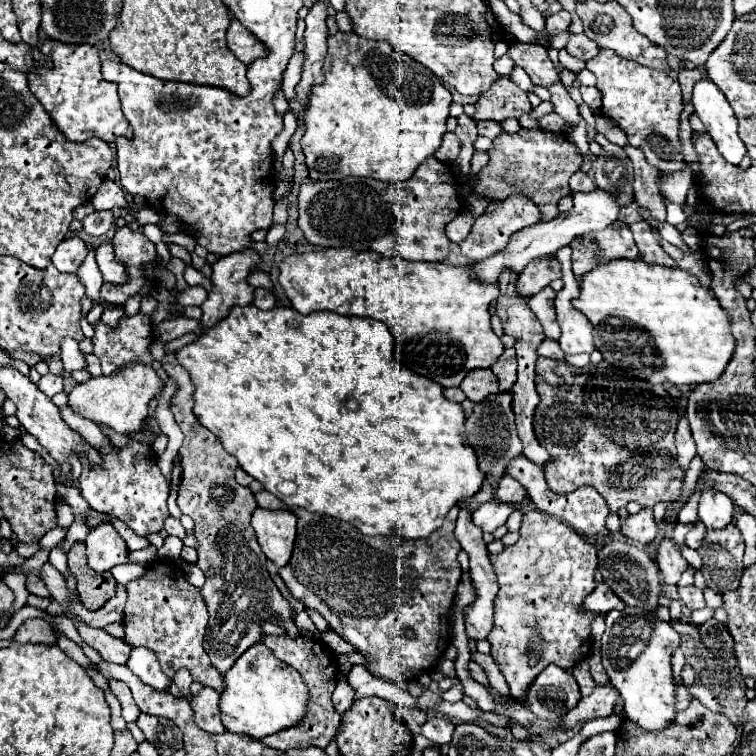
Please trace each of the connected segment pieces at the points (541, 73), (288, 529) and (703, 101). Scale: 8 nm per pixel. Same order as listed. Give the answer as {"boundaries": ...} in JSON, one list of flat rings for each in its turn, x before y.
{"boundaries":[[[506,34,506,38,510,40,508,56,514,60,516,66,526,70,526,74,532,80,532,84,550,86,550,84,560,80,558,72,554,70,552,60,548,58,548,50,544,46,518,42,516,38,512,38,512,34]],[[256,508,252,514,252,528,266,558,278,568,286,566,296,540,296,516,288,510]],[[700,80,694,86,692,104,700,120,706,124,708,134,716,142,720,154,730,164,740,164,740,160,746,156,746,148,738,136,736,114,718,86,712,80]]]}

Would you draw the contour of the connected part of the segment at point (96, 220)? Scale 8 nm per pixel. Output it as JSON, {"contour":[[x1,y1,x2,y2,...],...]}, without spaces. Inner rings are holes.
{"contour":[[104,210,104,212,92,212,90,216,86,216,84,220,84,230,90,234,90,236,102,236,110,230,112,222,114,222,114,216,110,210]]}

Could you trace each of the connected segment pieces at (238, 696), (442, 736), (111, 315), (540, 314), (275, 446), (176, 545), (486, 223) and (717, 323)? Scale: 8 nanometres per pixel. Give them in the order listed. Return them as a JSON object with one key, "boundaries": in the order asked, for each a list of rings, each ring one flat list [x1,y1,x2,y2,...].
{"boundaries":[[[264,644,250,646,234,666,224,674,224,692,220,694,222,724,232,734,248,734,264,738,298,724,304,718,308,704,308,688,300,674,274,658]],[[448,718,426,720,426,724,422,726,422,734,424,734,428,740,432,740,432,742,436,742,436,744,440,744,440,746,450,744,452,732,454,732,454,722,448,720]],[[106,308,104,314,102,314,102,322,108,324,108,326,114,326,118,324,118,320,124,316,124,310,122,308]],[[546,286,544,290,540,290,538,294,530,296,528,306,530,310,536,314,536,318,540,320,540,324,544,326,544,334,552,340,560,338,560,326,556,322,556,310,554,310,554,296,556,292]],[[234,306,230,314,220,320,212,330,200,334,196,342,180,348,176,352,178,362,188,370,196,392,194,392,194,414,202,426,206,426,212,434,216,434,228,454,232,454,240,468,250,474,254,480,262,482,262,486,284,500,288,506,306,508,310,512,328,514,332,518,350,522,360,532,372,536,398,536,402,540,418,540,428,538,436,532,446,516,446,512,458,502,472,498,484,484,484,472,478,468,478,460,474,448,466,442,464,436,464,410,460,404,450,402,442,394,442,386,418,376,416,372,404,368,394,359,394,338,388,332,388,326,372,320,372,318,352,318,340,316,332,312,314,312,308,316,298,314,294,308,276,306,272,310,260,310,256,306]],[[166,536,164,546,158,550,160,560,178,560,180,558,180,550,182,550,182,540,174,538,174,536]],[[514,194,502,202,496,202,496,204,492,202,492,204,488,204,486,212,472,224,470,234,460,242,460,252,474,264,482,262,482,260,494,256,496,252,500,252,500,248,504,248,504,244,508,244,512,232,518,232,520,228,526,228,526,226,532,226,538,222,540,222,538,206,522,194]],[[612,260,610,264,596,266,592,272,584,274,580,282,580,298,572,304,580,310,592,326,604,326,612,318,624,318,634,328,644,330,640,336,640,350,616,350,612,352,612,364,632,372,640,380,652,384,674,384,674,386,694,386,704,382,714,382,722,376,728,360,734,356,734,336,730,330,730,316,718,304,716,296,706,290,698,278,682,268,666,268,658,264,646,264,644,260]]]}

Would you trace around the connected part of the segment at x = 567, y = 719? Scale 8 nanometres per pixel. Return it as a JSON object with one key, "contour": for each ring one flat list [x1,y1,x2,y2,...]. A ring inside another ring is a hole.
{"contour":[[612,684,596,686,594,692,590,696,582,696,578,706,572,712,568,712,558,724,554,724,554,728,564,730,564,732,566,730,578,730,588,720,612,716,614,704,616,704,618,698,620,698,620,694,616,692,616,688,612,688]]}

